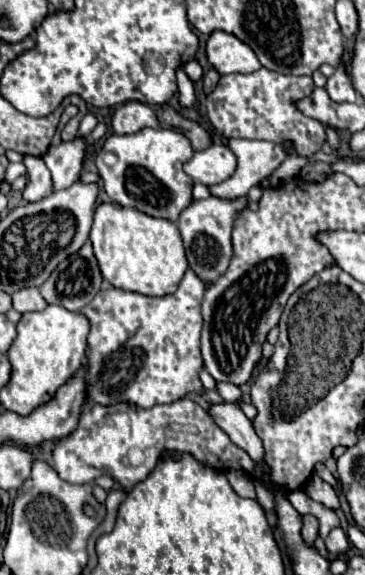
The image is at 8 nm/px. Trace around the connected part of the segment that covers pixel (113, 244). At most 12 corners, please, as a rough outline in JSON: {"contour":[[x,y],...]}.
{"contour":[[102,202],[102,278],[166,296],[188,268],[174,222]]}

